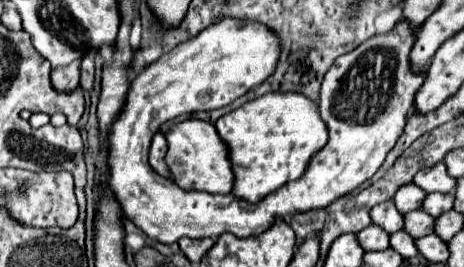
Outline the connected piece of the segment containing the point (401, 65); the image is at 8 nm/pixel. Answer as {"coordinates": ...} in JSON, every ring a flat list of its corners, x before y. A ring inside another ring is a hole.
{"coordinates":[[228,17,208,25,196,37,176,45,170,53,150,63,132,81,126,105,110,129,108,185,122,205,124,215,150,239,160,243,174,243,182,237,218,239,222,233,244,239,264,233,276,219,324,209,336,199,352,193,384,163,386,153,394,147,406,125,414,93,424,83,424,75,408,71,412,37,414,29,410,29,408,23,400,23,386,35,372,37,334,61,324,75,320,91,320,115,328,125,328,143,310,161,304,177,282,185,260,203,248,203,232,193,208,195,184,191,174,181,156,175,148,165,150,141,162,123,178,115,226,107,256,85,262,85,278,65,280,39,268,25],[354,115,362,115,362,123,356,121]]}

